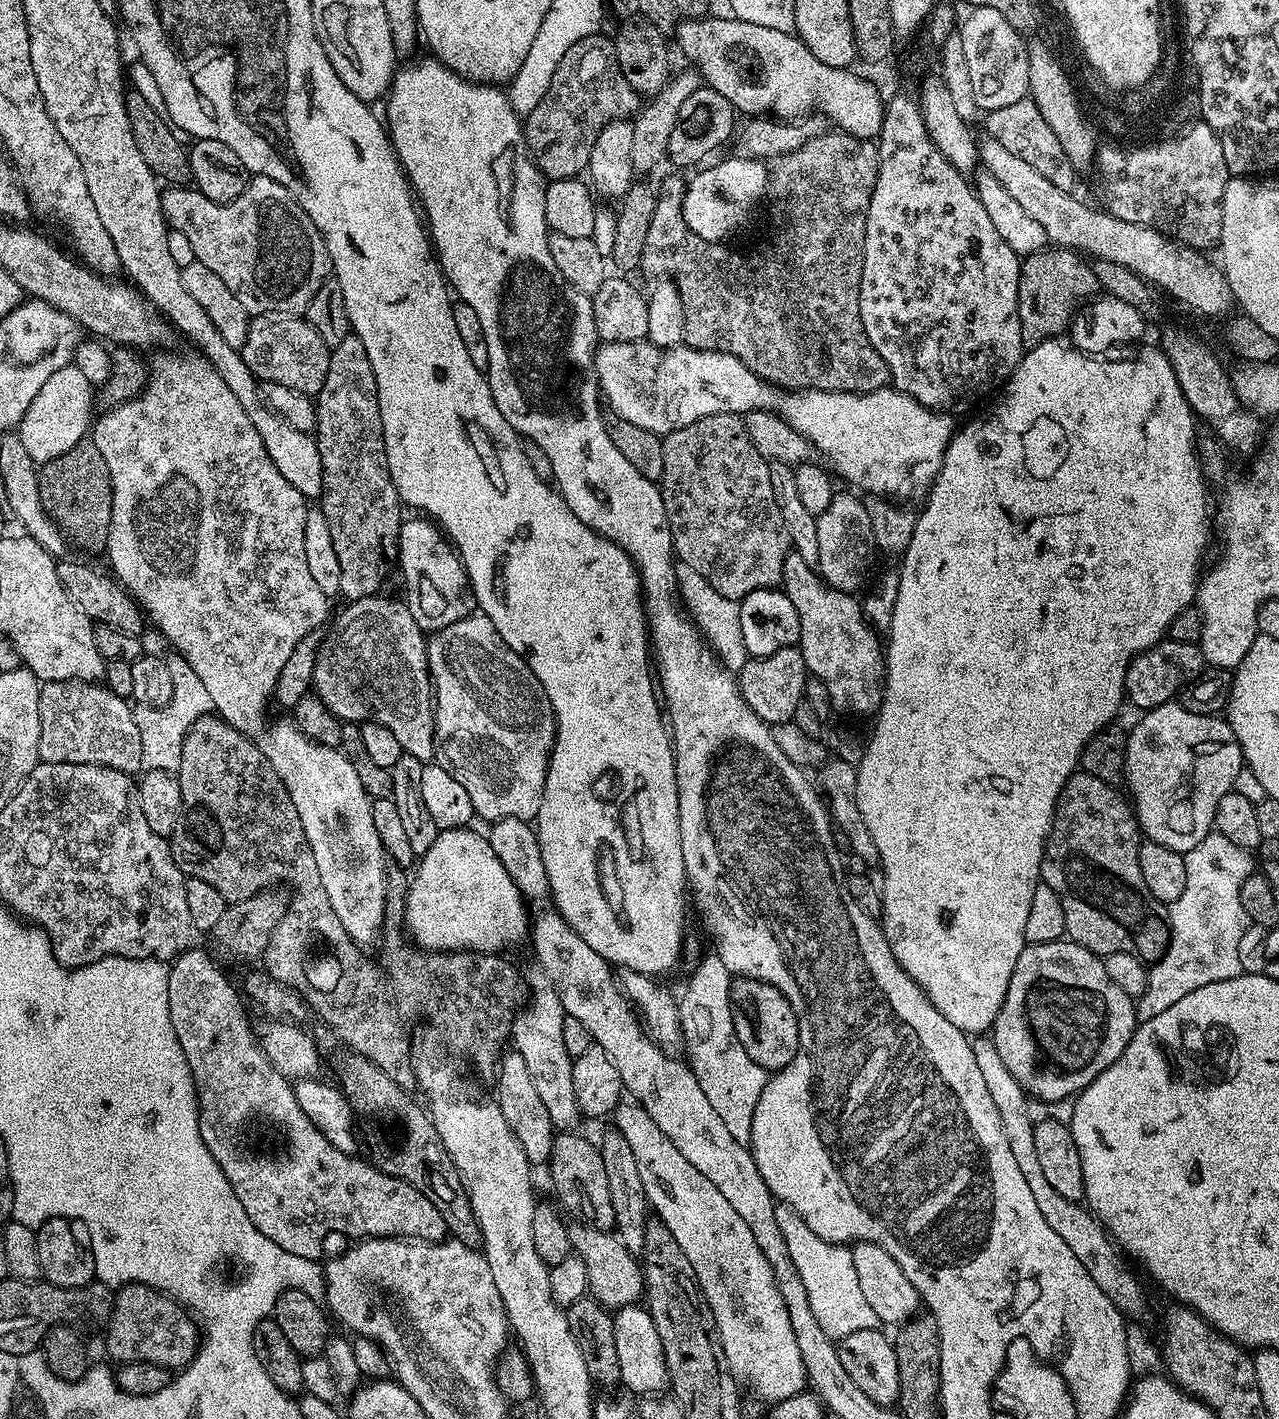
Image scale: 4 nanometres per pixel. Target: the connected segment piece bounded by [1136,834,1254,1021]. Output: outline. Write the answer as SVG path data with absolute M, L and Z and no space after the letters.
M1209 834L1202 838L1202 842L1198 842L1198 846L1194 846L1190 854L1190 870L1186 874L1186 890L1182 890L1182 898L1178 898L1178 902L1168 908L1172 937L1164 957L1148 968L1148 987L1136 1004L1137 1021L1149 1020L1154 1018L1154 1014L1162 1014L1166 1006L1174 1006L1178 998L1186 998L1186 994L1198 990L1198 986L1210 986L1210 982L1222 982L1243 973L1238 950L1242 934L1246 933L1250 921L1243 908L1242 886L1248 876L1253 875L1252 856L1249 849L1234 846L1230 838L1219 834Z

